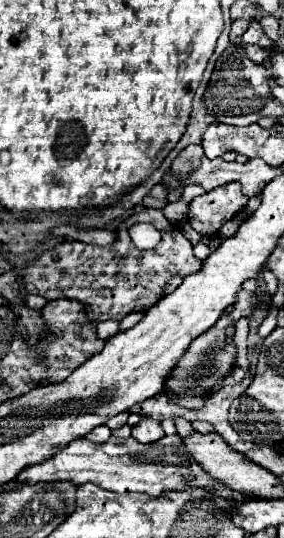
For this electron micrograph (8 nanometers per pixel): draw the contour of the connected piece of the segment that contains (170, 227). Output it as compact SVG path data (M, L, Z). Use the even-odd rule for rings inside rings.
M144 207L144 211L130 215L118 225L116 241L106 247L96 247L82 241L62 241L54 249L42 253L38 259L26 263L24 289L28 293L34 289L46 299L78 299L84 305L88 323L98 325L108 319L118 321L130 311L146 311L164 295L164 287L172 277L184 277L200 267L202 261L192 253L192 245L182 235L178 225L170 223L162 209ZM134 223L152 223L162 233L160 243L152 251L146 251L144 257L142 251L132 245L126 233L126 229Z

